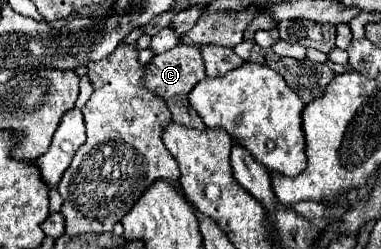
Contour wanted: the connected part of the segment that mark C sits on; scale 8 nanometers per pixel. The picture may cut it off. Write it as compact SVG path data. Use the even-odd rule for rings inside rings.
M174 47L162 55L156 55L150 59L150 63L144 65L144 77L142 77L142 87L146 87L148 91L160 95L168 109L172 111L172 119L174 123L178 125L184 125L184 127L192 127L192 129L198 129L198 131L204 131L206 125L204 121L198 117L198 113L190 107L188 103L188 93L194 89L196 83L200 83L202 79L206 77L206 71L204 71L204 61L202 61L202 55L200 55L200 49L198 47Z

